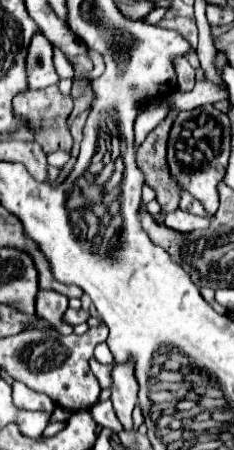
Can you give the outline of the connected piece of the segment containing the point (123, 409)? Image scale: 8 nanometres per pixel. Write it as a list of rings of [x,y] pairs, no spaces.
[[[114,361],[110,385],[110,401],[126,431],[132,429],[132,409],[138,403],[138,381],[134,381],[134,361]]]

